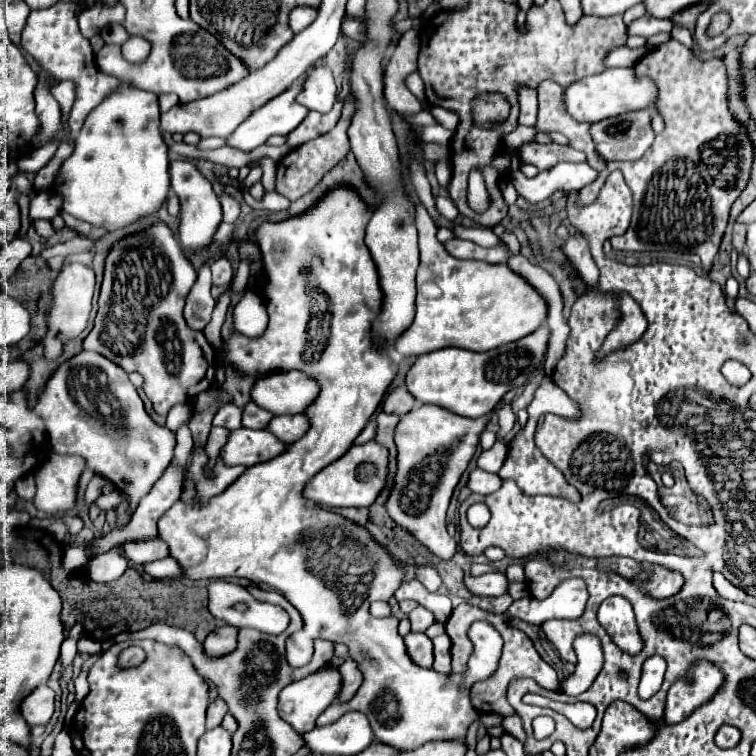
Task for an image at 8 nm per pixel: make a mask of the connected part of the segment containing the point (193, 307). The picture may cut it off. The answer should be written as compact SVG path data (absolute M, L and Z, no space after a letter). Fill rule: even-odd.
M204 265L198 273L198 279L196 279L190 295L186 297L186 307L183 309L184 319L190 329L202 331L210 321L212 309L216 305L214 297L210 295L210 287L212 287L210 267Z

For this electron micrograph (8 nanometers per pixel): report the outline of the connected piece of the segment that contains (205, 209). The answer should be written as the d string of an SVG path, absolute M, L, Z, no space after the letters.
M176 159L170 161L170 179L172 179L172 189L180 199L180 243L188 249L202 249L204 245L210 243L212 235L216 233L220 221L222 221L222 209L218 195L214 193L212 183L198 171L198 167L186 159Z

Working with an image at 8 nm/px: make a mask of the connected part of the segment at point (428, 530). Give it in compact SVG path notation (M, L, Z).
M420 405L414 411L400 417L398 431L394 433L396 447L398 447L398 475L396 475L392 495L386 503L386 509L388 509L390 517L400 527L408 529L420 543L424 543L440 559L452 559L456 553L456 541L452 537L448 539L446 523L444 523L446 509L448 509L450 497L452 497L462 473L466 471L468 463L472 461L472 457L478 449L478 437L488 427L492 415L494 415L494 411L478 417L478 419L468 419L468 417L460 417L460 415L456 415L444 407L438 407L438 405Z

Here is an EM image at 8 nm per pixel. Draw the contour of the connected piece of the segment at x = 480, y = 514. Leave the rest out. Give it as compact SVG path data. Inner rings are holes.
M476 503L467 511L467 520L470 524L475 524L477 528L484 527L490 520L491 513L484 503Z

